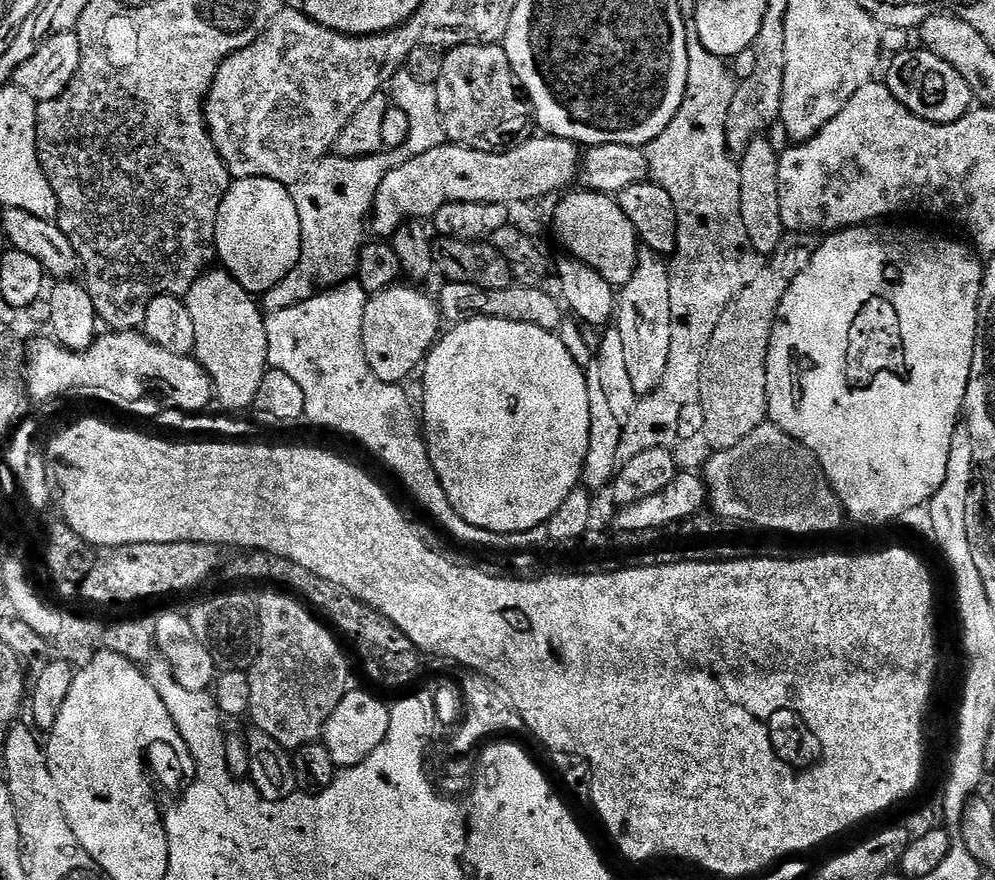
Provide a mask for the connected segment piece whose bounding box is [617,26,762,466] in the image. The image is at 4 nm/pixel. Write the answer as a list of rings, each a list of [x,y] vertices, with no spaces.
[[[695,26],[689,27],[688,38],[694,55],[689,93],[691,99],[687,103],[682,102],[670,126],[666,126],[666,130],[662,130],[662,134],[658,134],[658,138],[654,138],[646,148],[651,179],[658,186],[662,186],[666,194],[670,194],[678,218],[678,242],[676,251],[669,261],[672,320],[670,357],[659,389],[651,396],[637,399],[636,412],[630,414],[628,420],[623,421],[617,456],[620,466],[630,462],[638,454],[645,453],[646,450],[659,447],[671,450],[676,448],[675,444],[680,440],[678,414],[682,414],[686,406],[697,403],[703,362],[708,356],[710,339],[718,328],[719,319],[736,300],[738,294],[754,282],[762,267],[762,257],[754,250],[742,219],[740,166],[733,154],[728,151],[727,144],[727,112],[730,110],[738,84],[729,65],[727,68],[724,65],[727,63],[721,57],[710,54],[710,50],[702,46],[702,38],[698,38]]]

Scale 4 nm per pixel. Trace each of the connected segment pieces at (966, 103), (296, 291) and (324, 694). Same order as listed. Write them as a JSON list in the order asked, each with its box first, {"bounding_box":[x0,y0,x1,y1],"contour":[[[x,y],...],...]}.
[{"bounding_box":[886,50,974,124],"contour":[[[927,50],[919,51],[897,52],[891,57],[892,65],[889,66],[886,77],[888,89],[894,98],[898,98],[898,102],[902,102],[902,106],[906,106],[906,110],[918,118],[935,124],[952,124],[961,120],[974,104],[972,90],[966,79],[954,70],[950,62],[943,61]]]},{"bounding_box":[262,70,446,313],"contour":[[[401,70],[390,81],[390,100],[395,107],[406,110],[410,118],[410,138],[406,138],[401,148],[383,150],[366,157],[329,154],[301,184],[291,189],[294,206],[298,206],[298,222],[302,226],[300,261],[285,280],[263,293],[262,308],[265,313],[286,310],[286,306],[298,306],[319,292],[326,292],[345,280],[353,279],[360,249],[366,243],[364,232],[366,236],[372,203],[378,194],[378,186],[382,186],[382,178],[386,178],[390,170],[398,170],[398,166],[410,162],[410,158],[418,158],[418,154],[426,154],[426,150],[434,150],[446,143],[435,84],[418,82],[414,74]]]},{"bounding_box":[248,592,350,750],"contour":[[[268,592],[258,600],[260,645],[248,672],[248,716],[256,723],[256,732],[266,734],[282,749],[295,750],[321,739],[327,720],[350,691],[350,684],[341,641],[299,599],[283,595]]]}]

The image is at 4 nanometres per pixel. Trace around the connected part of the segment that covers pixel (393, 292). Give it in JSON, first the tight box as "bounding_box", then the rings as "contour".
{"bounding_box":[362,282,442,385],"contour":[[[397,282],[368,297],[366,314],[362,317],[362,346],[366,350],[370,370],[374,370],[374,374],[387,384],[403,385],[404,379],[428,359],[442,332],[439,303],[416,288],[419,287],[408,282]]]}

